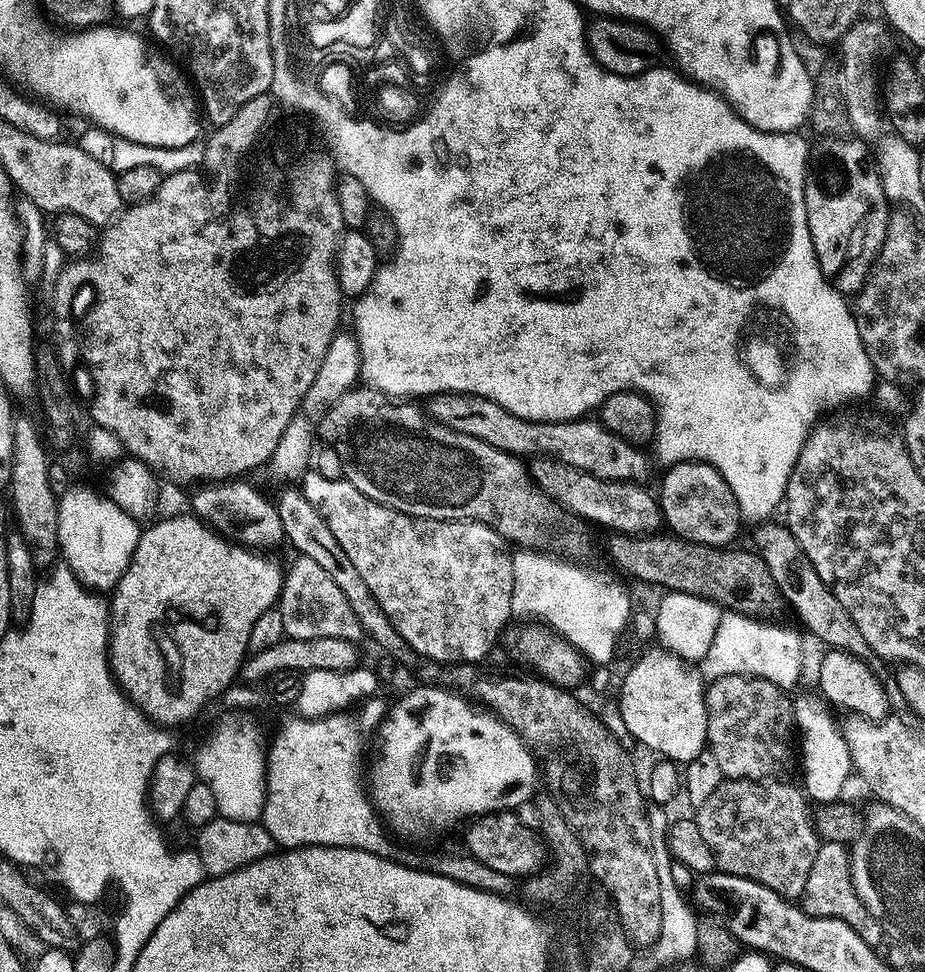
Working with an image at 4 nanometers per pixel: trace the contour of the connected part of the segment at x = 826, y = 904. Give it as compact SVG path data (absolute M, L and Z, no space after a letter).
M823 841L818 851L814 854L814 864L810 866L810 874L806 877L806 886L802 890L798 901L799 907L804 909L807 916L818 918L834 918L846 922L862 942L873 946L879 945L879 940L885 939L885 934L880 929L879 922L866 910L862 898L852 885L852 876L849 874L848 848L838 842Z

